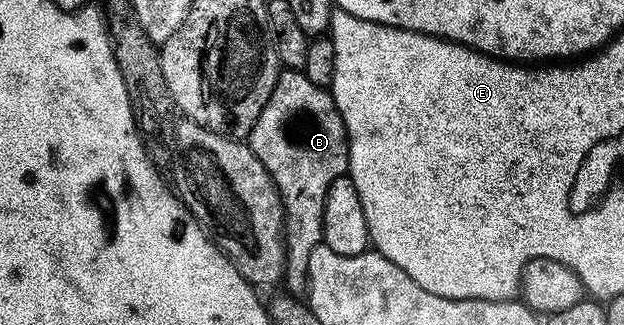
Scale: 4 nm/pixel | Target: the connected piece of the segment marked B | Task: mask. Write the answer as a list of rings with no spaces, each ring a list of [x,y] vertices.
[[[285,69],[274,84],[274,92],[270,92],[270,100],[266,100],[266,108],[258,116],[252,133],[246,139],[254,156],[262,160],[266,172],[272,178],[280,200],[284,203],[284,236],[286,253],[284,255],[283,285],[288,285],[289,291],[303,291],[308,285],[308,265],[310,252],[321,245],[324,236],[324,205],[326,192],[330,192],[330,184],[336,178],[348,174],[348,133],[344,127],[342,116],[336,107],[336,101],[325,87],[310,84],[303,72]]]

